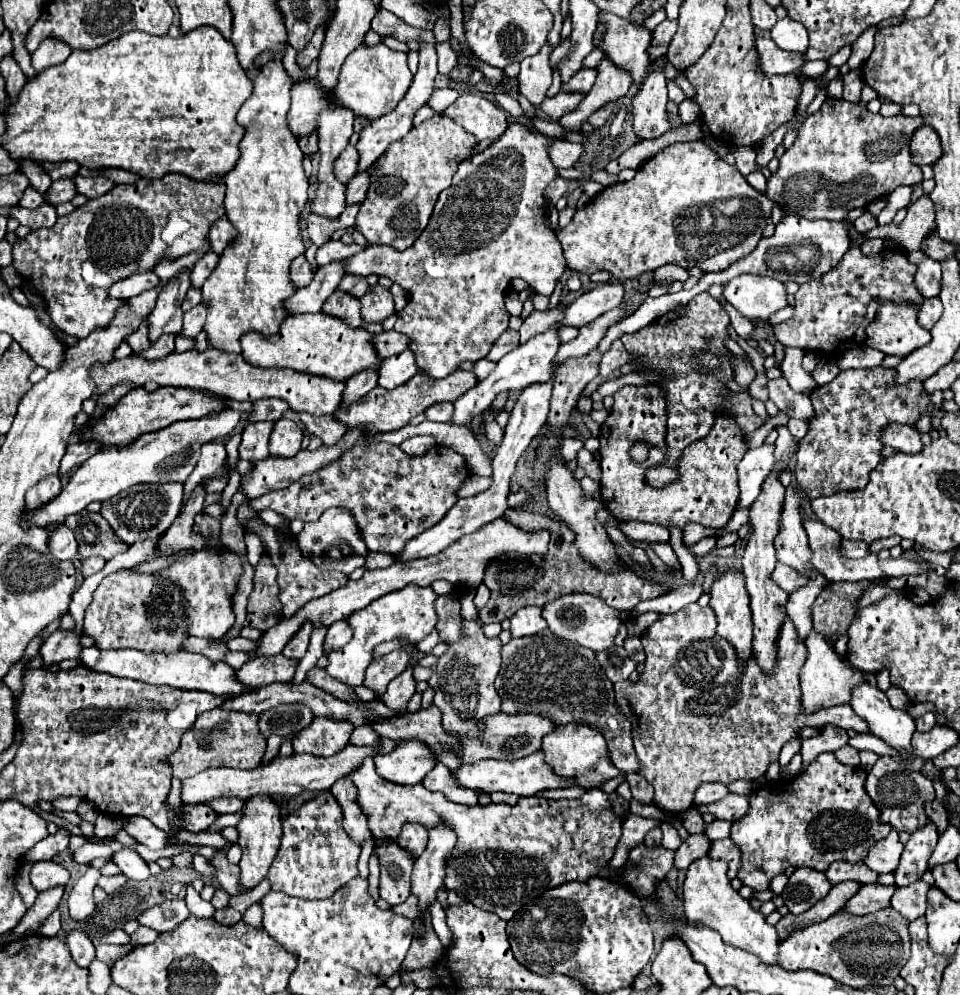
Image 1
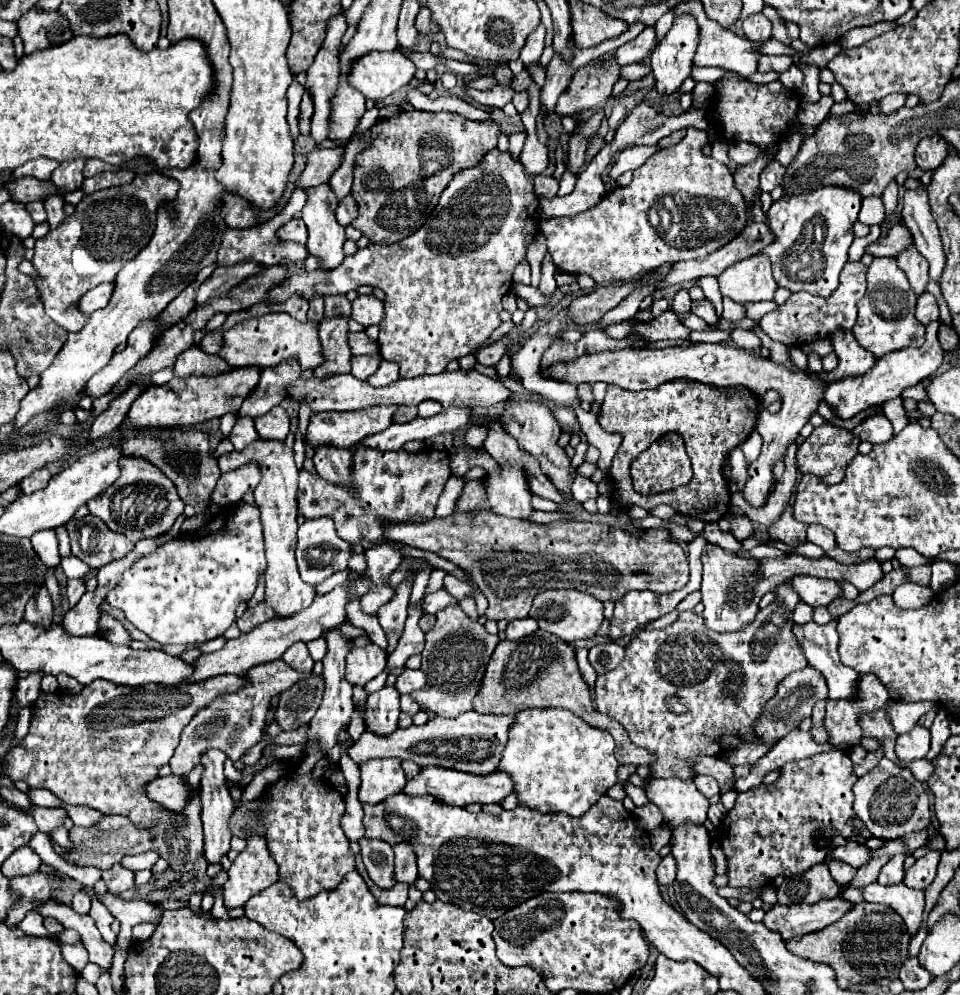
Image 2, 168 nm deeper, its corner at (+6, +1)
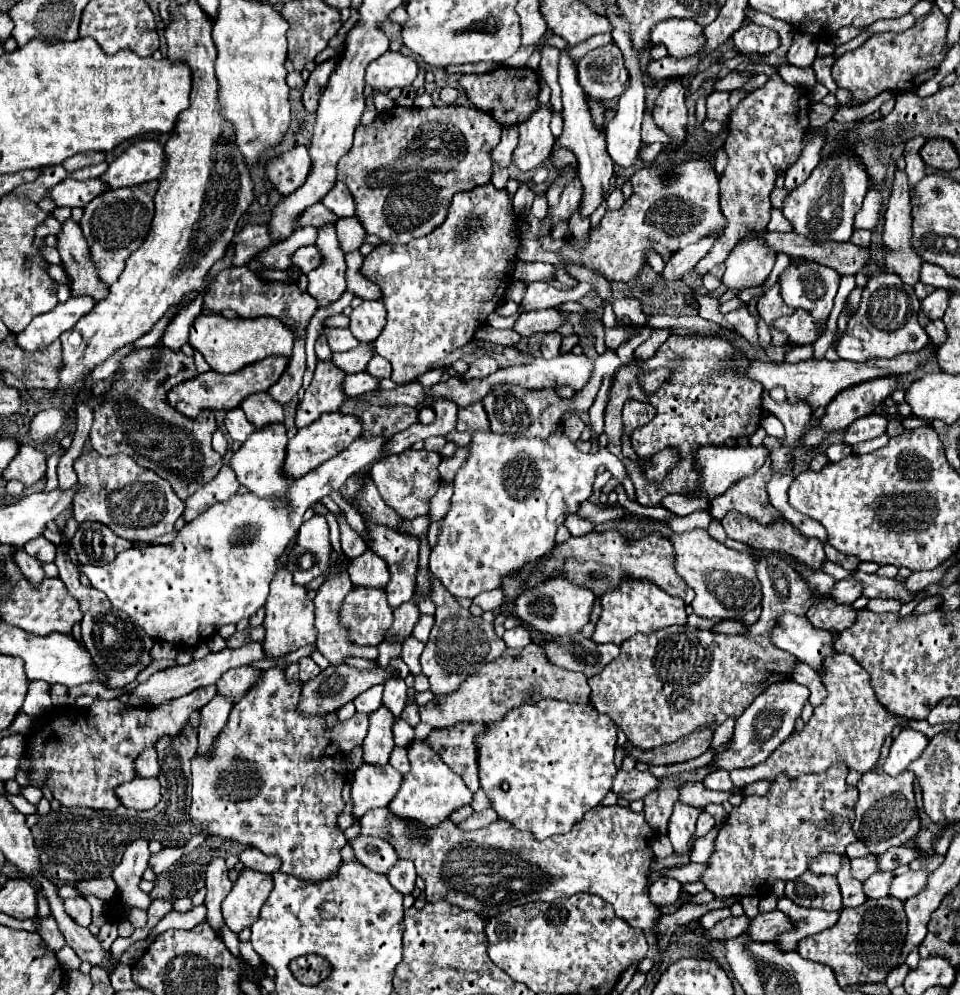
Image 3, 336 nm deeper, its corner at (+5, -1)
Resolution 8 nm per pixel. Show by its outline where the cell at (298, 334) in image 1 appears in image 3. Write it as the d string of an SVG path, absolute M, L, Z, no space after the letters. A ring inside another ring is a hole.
M201 313L191 323L189 345L203 355L213 371L235 373L269 355L289 355L289 349L293 349L293 333L273 317L225 319L221 313Z

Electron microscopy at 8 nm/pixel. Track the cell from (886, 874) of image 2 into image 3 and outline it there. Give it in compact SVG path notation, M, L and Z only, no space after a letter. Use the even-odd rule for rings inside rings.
M877 871L873 873L865 883L863 883L863 891L867 895L867 899L881 899L881 897L887 897L887 891L889 891L889 883L893 879L893 873L887 871Z

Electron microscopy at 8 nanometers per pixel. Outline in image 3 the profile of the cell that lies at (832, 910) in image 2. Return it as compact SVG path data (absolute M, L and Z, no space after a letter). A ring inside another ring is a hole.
M771 911L771 913L759 913L757 917L751 919L749 927L745 929L745 933L759 943L765 941L773 941L777 935L781 935L783 931L793 929L791 921L787 915L783 915L781 911Z

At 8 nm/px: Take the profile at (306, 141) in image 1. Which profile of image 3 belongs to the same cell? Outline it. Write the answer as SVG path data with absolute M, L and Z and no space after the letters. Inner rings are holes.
M333 57L329 61L317 65L315 71L309 75L307 85L305 85L305 91L303 91L303 105L305 105L307 111L317 111L317 101L319 101L321 93L325 91L327 81L329 81L331 73L335 71L337 61L339 61L339 57Z

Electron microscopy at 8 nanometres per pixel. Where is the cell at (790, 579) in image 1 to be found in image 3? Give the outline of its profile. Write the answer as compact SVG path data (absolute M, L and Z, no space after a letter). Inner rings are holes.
M857 579L837 581L835 589L831 593L831 599L837 603L853 603L859 597L861 597L861 583Z

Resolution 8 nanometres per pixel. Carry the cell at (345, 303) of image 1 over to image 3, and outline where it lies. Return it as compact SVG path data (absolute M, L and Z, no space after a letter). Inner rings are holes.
M331 361L329 363L317 363L317 369L313 373L313 381L307 387L303 401L297 405L295 425L297 429L311 425L317 421L323 413L335 413L345 399L341 391L341 381L345 373L337 369Z

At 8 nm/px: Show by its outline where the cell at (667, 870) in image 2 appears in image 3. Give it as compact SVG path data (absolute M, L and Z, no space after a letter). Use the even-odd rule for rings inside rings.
M659 877L649 887L649 899L659 909L665 909L665 907L671 907L671 905L679 903L679 895L681 895L681 883L677 883L675 879Z

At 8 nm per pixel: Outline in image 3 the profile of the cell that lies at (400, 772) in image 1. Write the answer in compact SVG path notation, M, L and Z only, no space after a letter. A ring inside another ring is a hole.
M361 765L351 777L351 815L361 819L369 809L387 807L401 787L403 775L391 765Z

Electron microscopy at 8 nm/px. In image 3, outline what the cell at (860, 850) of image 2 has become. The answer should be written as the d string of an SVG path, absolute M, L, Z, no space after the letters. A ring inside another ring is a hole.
M821 853L821 855L817 855L817 859L813 859L813 863L809 863L809 873L835 875L841 867L841 859L843 859L843 855L837 855L837 853Z

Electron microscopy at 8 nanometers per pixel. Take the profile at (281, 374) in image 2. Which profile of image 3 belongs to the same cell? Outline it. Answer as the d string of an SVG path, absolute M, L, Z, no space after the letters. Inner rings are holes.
M297 339L289 365L285 369L285 373L281 375L281 379L269 389L269 395L279 401L279 403L289 403L297 391L301 389L301 379L305 373L305 339Z

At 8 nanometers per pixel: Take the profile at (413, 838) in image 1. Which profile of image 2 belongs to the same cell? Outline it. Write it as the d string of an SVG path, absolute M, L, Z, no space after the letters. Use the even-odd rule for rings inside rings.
M406 841L394 847L396 853L396 881L408 883L412 885L418 877L418 869L416 869L416 851L412 849L412 845L408 845Z

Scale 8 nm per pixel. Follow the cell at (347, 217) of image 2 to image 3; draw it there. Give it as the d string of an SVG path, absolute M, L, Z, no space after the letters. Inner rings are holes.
M355 217L339 219L335 223L335 229L337 229L337 239L339 239L343 253L357 251L365 241L365 229L361 227L359 219L355 219Z

